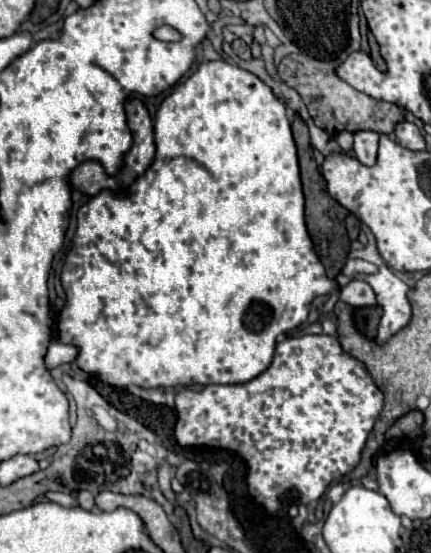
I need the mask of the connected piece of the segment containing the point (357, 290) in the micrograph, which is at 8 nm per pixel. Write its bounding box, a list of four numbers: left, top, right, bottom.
[340,279,376,307]

